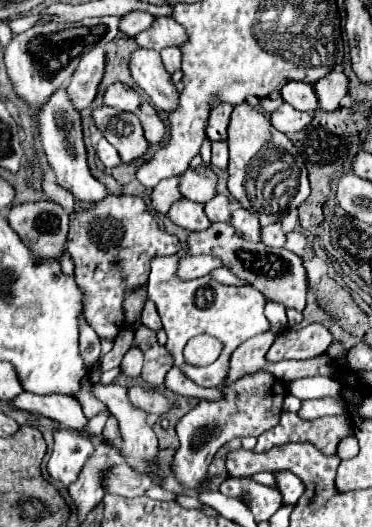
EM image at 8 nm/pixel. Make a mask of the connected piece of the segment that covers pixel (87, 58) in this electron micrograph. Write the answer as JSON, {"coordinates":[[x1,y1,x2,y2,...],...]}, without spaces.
{"coordinates":[[97,46,81,58,81,62,67,86,71,100,79,110,87,108,95,100,97,88,103,80,103,72,105,72,105,48]]}

